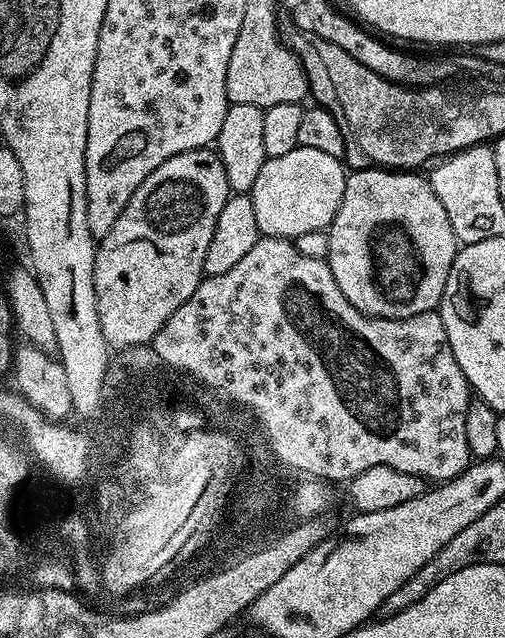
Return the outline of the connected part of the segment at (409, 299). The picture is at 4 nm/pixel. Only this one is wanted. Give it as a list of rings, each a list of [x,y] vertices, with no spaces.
[[[386,167],[367,168],[371,169],[348,172],[341,207],[329,226],[326,263],[333,271],[333,279],[337,279],[341,295],[366,317],[404,321],[413,315],[438,310],[457,252],[449,215],[445,215],[445,207],[441,207],[441,199],[437,199],[426,176],[418,177],[415,171],[392,171]]]

